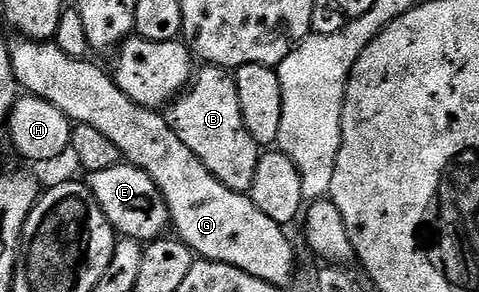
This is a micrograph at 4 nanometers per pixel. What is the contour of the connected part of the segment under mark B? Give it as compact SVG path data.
M205 64L203 68L193 76L190 87L167 106L168 126L223 185L235 193L247 194L252 187L254 167L258 167L261 146L242 123L235 76L218 65Z

